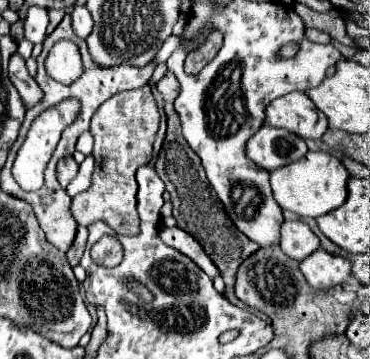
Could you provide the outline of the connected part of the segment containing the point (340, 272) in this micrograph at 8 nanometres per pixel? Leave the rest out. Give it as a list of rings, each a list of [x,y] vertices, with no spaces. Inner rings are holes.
[[[317,249],[299,263],[307,283],[315,289],[331,289],[351,277],[351,261],[339,255],[331,255],[325,249]]]

